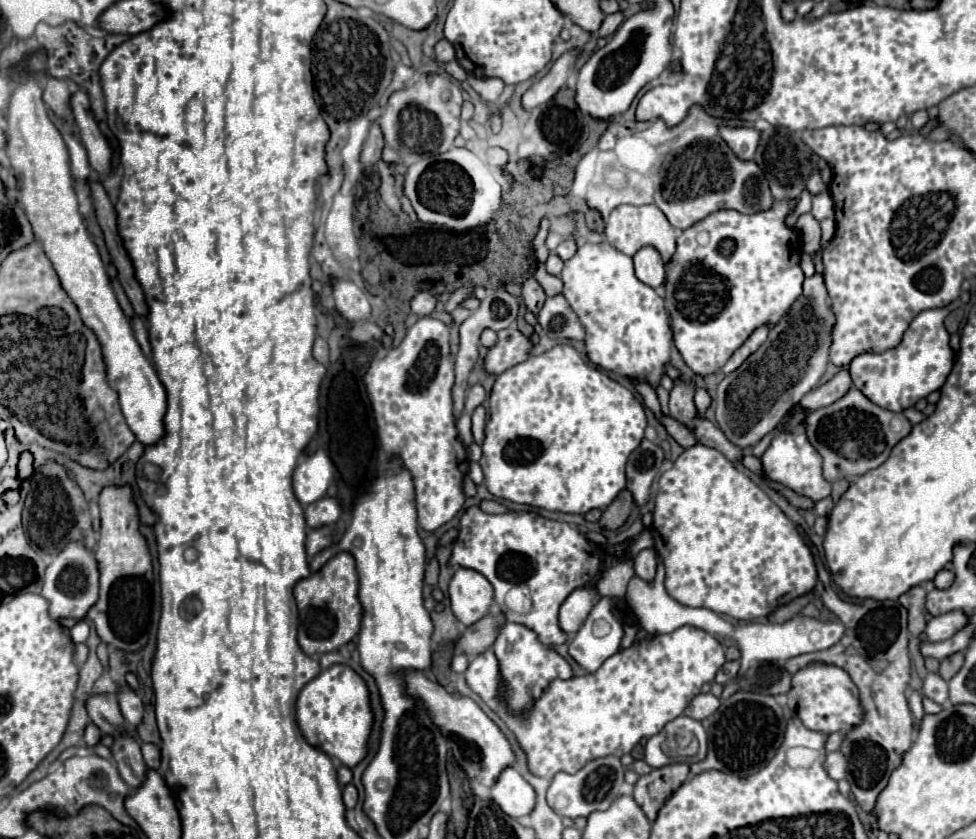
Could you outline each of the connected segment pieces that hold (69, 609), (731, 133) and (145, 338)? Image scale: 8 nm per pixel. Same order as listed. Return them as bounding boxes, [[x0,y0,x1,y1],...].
[[41,541,99,619],[719,127,759,161],[133,317,151,361]]

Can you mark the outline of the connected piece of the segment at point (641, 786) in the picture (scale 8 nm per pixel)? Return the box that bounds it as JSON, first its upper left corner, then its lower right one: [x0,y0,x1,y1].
[633,763,689,821]

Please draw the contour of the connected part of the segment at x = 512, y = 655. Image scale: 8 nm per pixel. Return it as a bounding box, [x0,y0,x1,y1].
[493,621,573,717]

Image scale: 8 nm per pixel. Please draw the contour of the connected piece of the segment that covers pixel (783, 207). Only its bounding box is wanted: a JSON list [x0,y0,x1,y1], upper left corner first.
[665,201,805,375]

